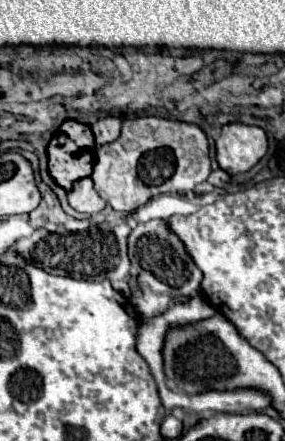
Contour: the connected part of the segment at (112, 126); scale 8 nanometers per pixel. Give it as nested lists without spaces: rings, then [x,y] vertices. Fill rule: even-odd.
[[[105,116],[105,118],[99,118],[91,128],[93,128],[93,134],[95,134],[95,142],[101,146],[101,144],[107,144],[107,142],[113,142],[119,136],[121,120],[115,118],[115,116]]]

